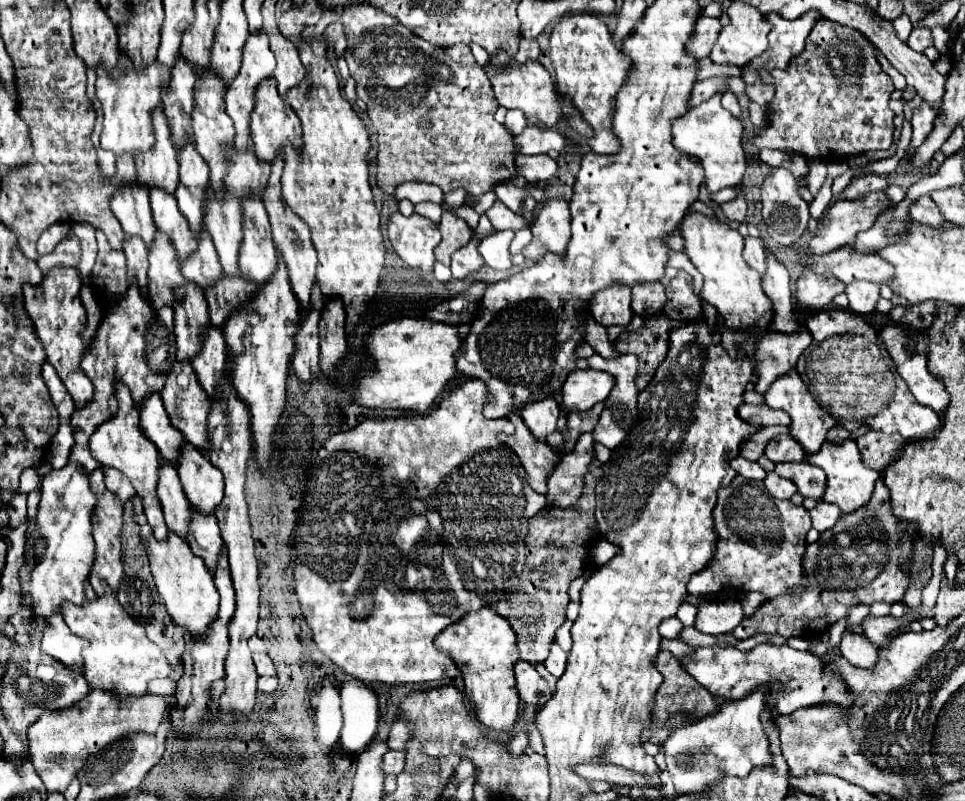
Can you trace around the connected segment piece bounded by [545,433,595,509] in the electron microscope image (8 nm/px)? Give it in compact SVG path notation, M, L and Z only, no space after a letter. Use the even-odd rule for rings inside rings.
M583 433L577 439L575 449L561 457L549 477L549 491L545 495L549 505L565 509L577 503L583 493L583 477L593 461L593 445L593 433Z

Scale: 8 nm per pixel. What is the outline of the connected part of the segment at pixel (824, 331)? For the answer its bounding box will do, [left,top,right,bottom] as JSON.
[805,307,881,351]

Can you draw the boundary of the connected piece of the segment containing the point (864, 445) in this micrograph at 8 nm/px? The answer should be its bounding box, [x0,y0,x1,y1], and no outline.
[857,431,905,473]

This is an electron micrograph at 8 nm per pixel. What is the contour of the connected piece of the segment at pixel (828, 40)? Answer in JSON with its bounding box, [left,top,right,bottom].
[755,19,895,157]

